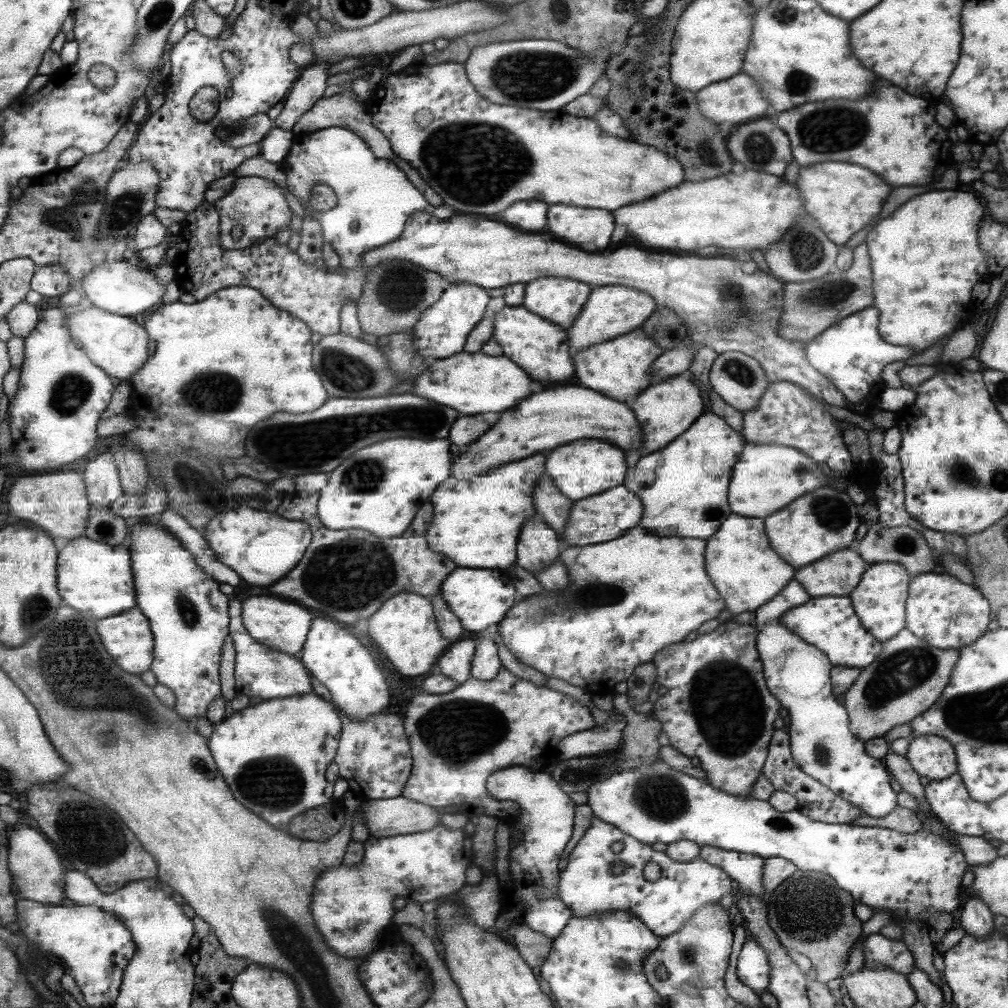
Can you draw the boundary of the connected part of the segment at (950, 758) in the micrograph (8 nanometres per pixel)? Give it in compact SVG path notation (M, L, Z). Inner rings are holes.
M920 735L912 739L908 746L906 760L912 766L913 770L920 777L928 777L931 780L946 780L958 772L956 750L951 741L938 735Z

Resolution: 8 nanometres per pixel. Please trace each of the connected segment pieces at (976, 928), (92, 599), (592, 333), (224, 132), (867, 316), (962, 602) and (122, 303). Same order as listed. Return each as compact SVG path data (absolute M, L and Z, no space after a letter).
M967 897L958 914L958 923L964 928L966 935L986 938L994 932L993 912L980 898Z
M86 536L66 541L60 549L59 586L65 603L78 608L90 618L109 619L137 606L133 556L126 546L106 544Z
M605 285L600 288L592 287L592 289L589 301L580 312L576 324L567 330L570 342L572 342L570 348L575 348L575 350L615 340L618 336L637 331L658 306L649 294L636 288Z
M267 113L255 114L240 120L222 120L214 130L216 140L226 143L231 148L256 148L274 126Z
M872 306L856 311L806 345L810 364L818 372L824 373L845 394L848 409L865 401L868 401L872 409L880 391L885 389L884 368L894 361L906 361L915 355L910 346L892 345L880 337L879 314Z
M920 574L910 584L910 604L906 604L906 620L916 636L926 638L936 648L960 650L972 644L988 630L990 604L988 598L976 588L962 584L953 575Z
M126 257L116 263L106 263L97 267L95 272L92 272L92 275L89 275L82 282L82 287L93 305L108 312L127 317L142 313L147 315L160 307L167 290L166 286L161 286L158 283L152 269L138 270L136 266L126 264Z

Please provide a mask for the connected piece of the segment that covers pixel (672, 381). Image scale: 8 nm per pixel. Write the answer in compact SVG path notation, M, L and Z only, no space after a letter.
M674 376L666 381L651 384L645 391L642 391L632 410L637 414L637 420L641 422L645 434L645 446L643 454L649 455L662 448L669 446L678 436L684 434L697 422L706 412L706 405L703 400L701 388L687 377Z

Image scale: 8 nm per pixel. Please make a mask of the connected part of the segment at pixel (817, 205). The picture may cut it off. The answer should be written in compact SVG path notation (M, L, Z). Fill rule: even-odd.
M829 161L800 167L800 173L795 184L802 190L803 200L806 200L806 212L815 219L821 228L829 235L829 239L837 245L845 245L853 234L863 229L884 206L890 186L884 184L876 174L870 174L870 170L856 166L856 164L846 164L846 162Z

